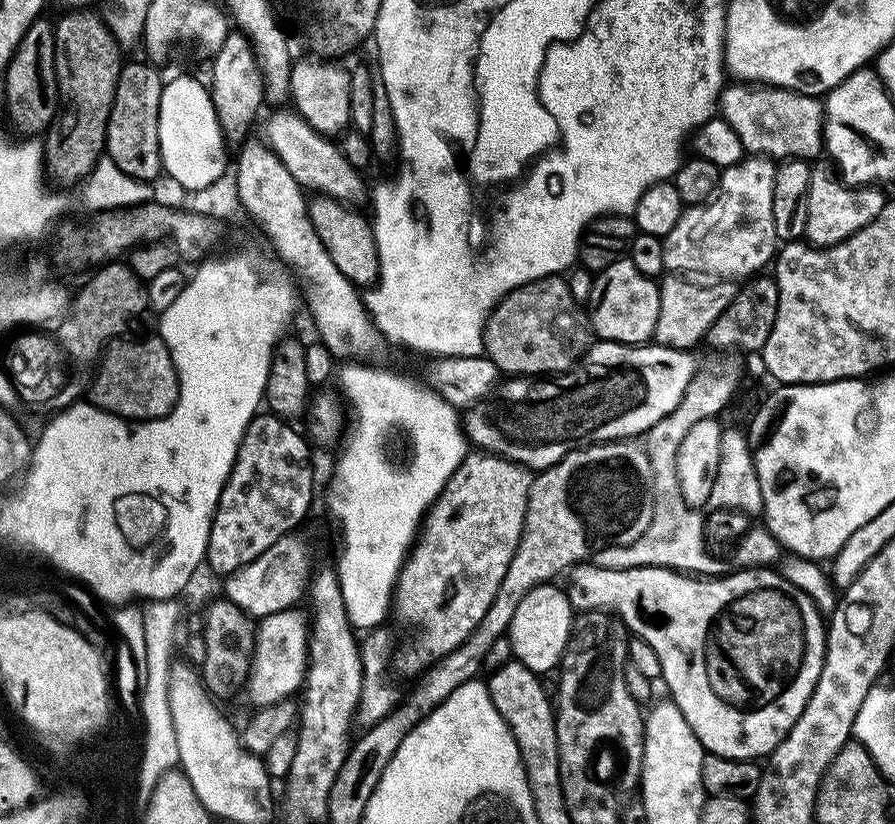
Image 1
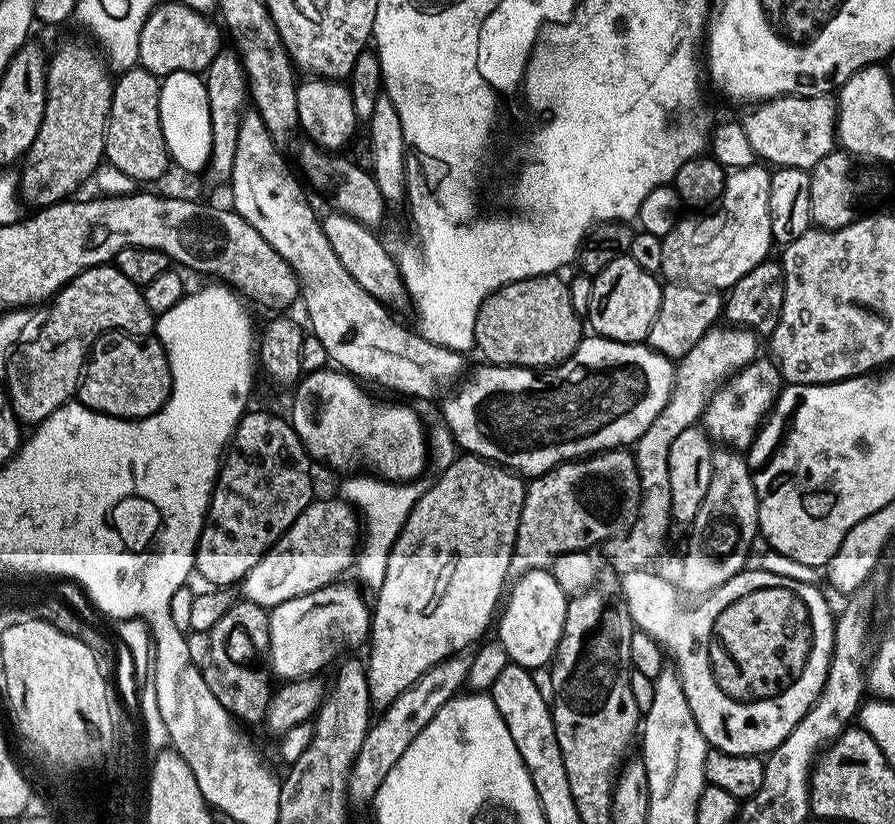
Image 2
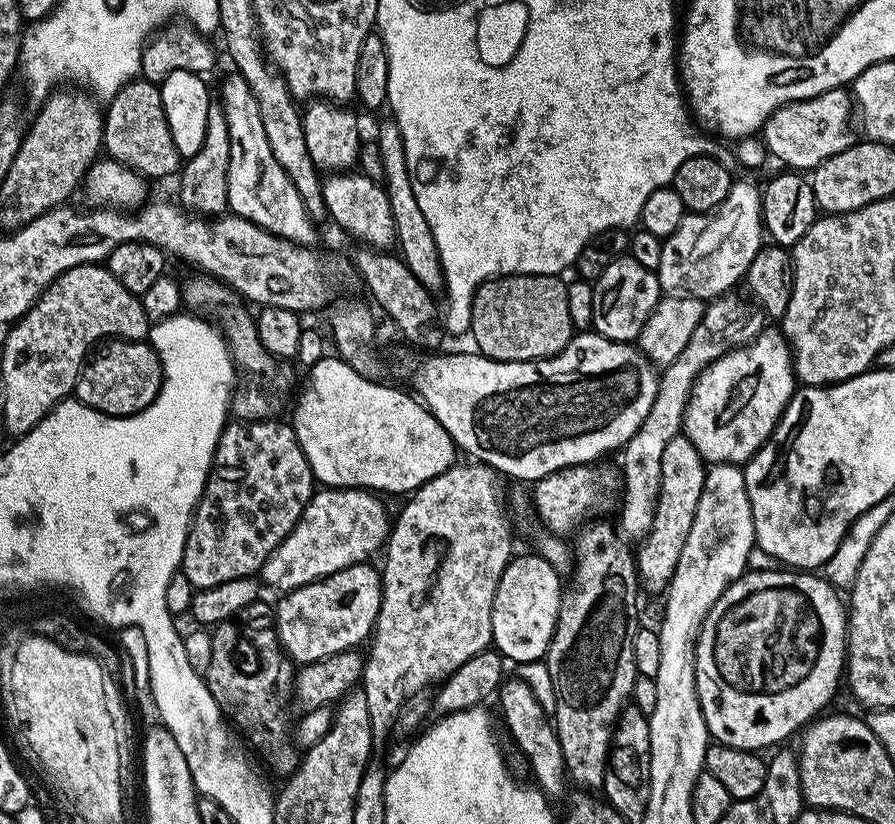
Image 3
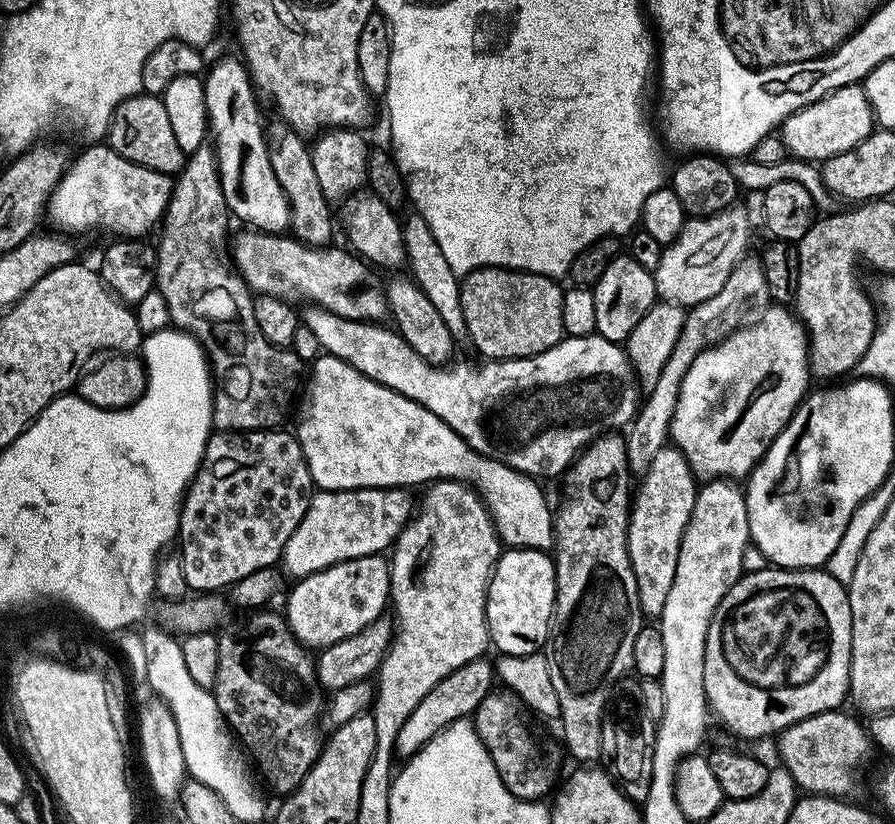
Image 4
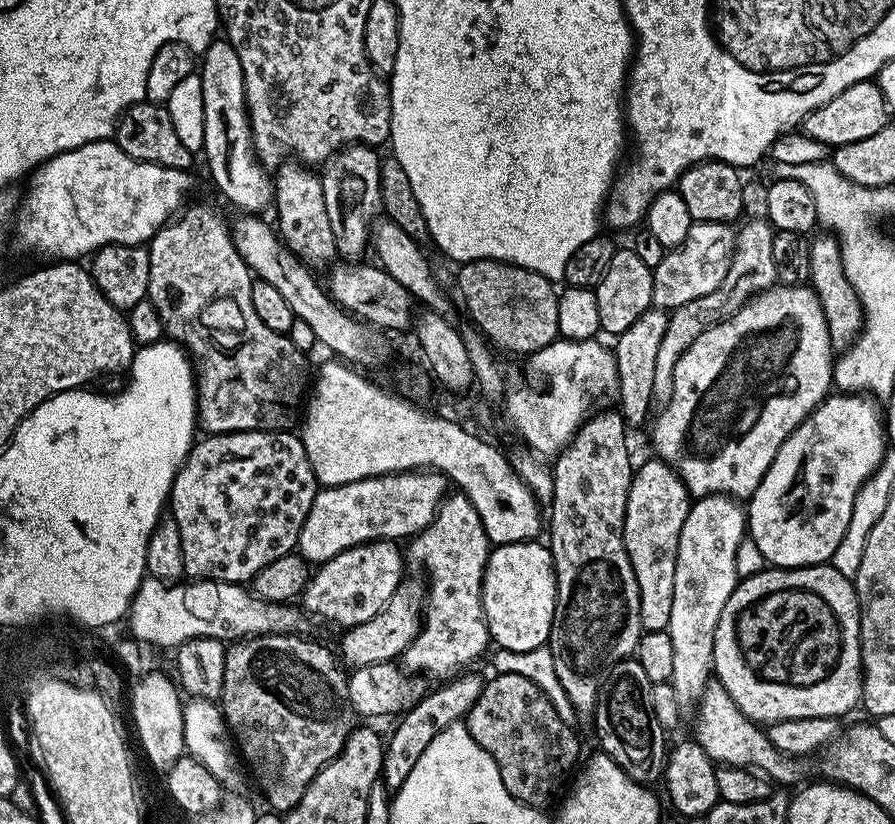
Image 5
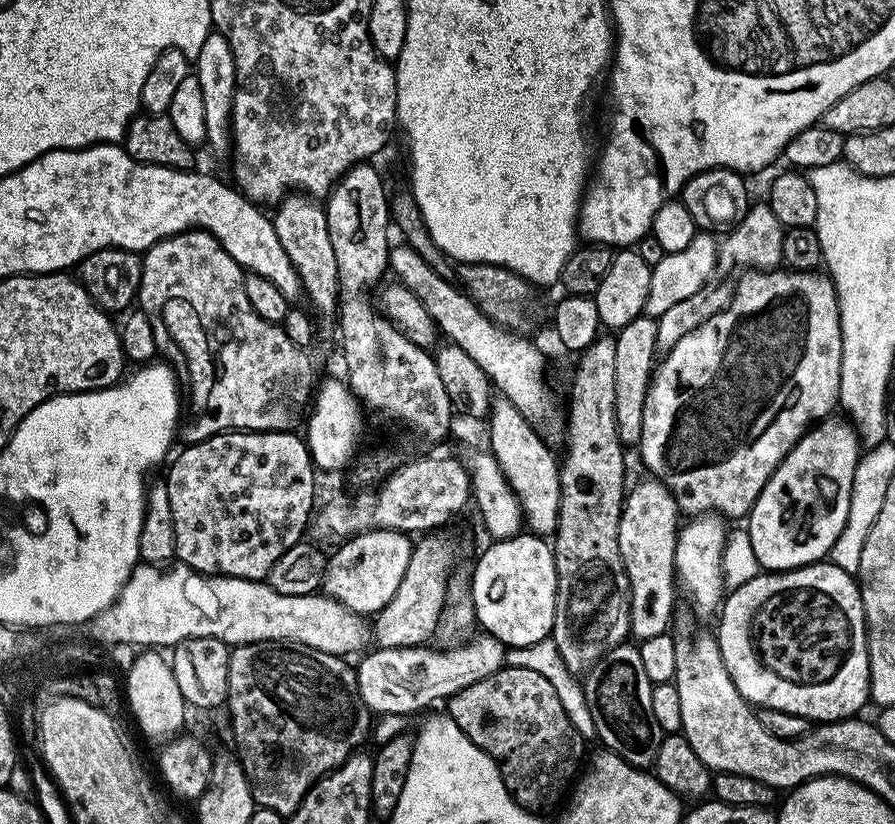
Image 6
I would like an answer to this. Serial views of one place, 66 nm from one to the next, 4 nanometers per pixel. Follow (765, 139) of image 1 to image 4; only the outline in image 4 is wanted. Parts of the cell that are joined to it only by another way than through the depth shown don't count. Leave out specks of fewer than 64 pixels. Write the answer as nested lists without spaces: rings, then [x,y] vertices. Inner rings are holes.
[[[863,83],[847,84],[828,92],[822,98],[810,102],[802,110],[791,112],[778,129],[780,140],[784,143],[787,155],[797,160],[823,162],[834,158],[834,154],[846,154],[846,150],[854,150],[858,142],[862,142],[877,127],[876,116],[870,106],[870,98],[866,98]]]

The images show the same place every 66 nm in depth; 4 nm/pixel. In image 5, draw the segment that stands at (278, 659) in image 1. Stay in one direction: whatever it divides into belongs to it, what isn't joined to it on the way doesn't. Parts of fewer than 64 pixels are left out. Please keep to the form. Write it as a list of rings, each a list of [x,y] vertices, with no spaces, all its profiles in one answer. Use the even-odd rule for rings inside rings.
[[[375,540],[354,546],[319,565],[304,587],[303,611],[307,615],[309,612],[312,616],[321,616],[332,624],[341,624],[341,629],[344,630],[366,622],[366,618],[374,618],[374,614],[378,614],[378,610],[386,606],[390,594],[394,594],[405,575],[406,560],[401,549],[399,552],[396,548],[399,547],[393,541]]]

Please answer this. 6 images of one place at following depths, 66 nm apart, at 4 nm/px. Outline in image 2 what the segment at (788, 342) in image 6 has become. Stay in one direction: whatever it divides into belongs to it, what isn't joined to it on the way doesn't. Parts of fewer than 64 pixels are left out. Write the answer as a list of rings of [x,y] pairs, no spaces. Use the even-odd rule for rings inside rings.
[[[757,358],[747,364],[741,372],[725,380],[712,394],[712,399],[704,407],[703,427],[709,437],[732,450],[747,450],[752,446],[752,439],[760,431],[767,415],[780,395],[782,377],[771,359]]]

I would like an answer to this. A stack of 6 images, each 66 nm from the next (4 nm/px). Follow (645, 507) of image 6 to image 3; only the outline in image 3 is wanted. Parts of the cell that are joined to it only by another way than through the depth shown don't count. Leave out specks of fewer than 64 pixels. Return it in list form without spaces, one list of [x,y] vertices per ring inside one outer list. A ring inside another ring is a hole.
[[[681,434],[670,438],[666,450],[662,450],[662,482],[658,502],[654,510],[654,522],[643,540],[635,549],[636,574],[639,583],[648,592],[663,593],[672,581],[674,570],[678,566],[678,557],[682,555],[682,546],[686,546],[686,537],[690,535],[690,526],[694,526],[694,514],[698,510],[698,498],[702,498],[702,482],[706,471],[706,461],[700,457],[694,442]]]

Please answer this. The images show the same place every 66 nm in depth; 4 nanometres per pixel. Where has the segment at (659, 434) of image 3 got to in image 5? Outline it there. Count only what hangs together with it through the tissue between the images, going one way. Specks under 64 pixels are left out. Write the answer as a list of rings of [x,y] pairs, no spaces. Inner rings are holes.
[[[767,219],[752,220],[749,224],[741,223],[736,234],[736,249],[732,252],[732,261],[726,270],[726,278],[710,294],[698,298],[694,302],[686,302],[686,306],[671,309],[666,334],[658,346],[658,359],[654,366],[653,401],[667,402],[672,393],[674,382],[674,366],[678,366],[678,358],[690,350],[694,338],[702,334],[714,324],[732,316],[758,292],[771,288],[777,283],[776,263],[774,262],[774,228]]]

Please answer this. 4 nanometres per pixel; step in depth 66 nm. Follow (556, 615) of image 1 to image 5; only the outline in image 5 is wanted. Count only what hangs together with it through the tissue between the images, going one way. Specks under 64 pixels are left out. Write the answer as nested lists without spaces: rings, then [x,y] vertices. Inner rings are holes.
[[[523,540],[517,544],[498,544],[489,551],[480,601],[484,607],[484,620],[488,623],[489,637],[497,649],[522,652],[547,645],[552,632],[552,619],[556,609],[556,569],[552,566],[552,553],[540,542]]]

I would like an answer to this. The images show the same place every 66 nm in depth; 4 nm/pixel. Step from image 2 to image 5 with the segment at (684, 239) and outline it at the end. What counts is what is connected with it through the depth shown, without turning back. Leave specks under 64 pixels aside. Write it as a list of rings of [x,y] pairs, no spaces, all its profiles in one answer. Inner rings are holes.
[[[693,223],[686,242],[665,251],[661,262],[652,269],[652,307],[671,310],[718,290],[736,249],[736,234],[732,224]]]

